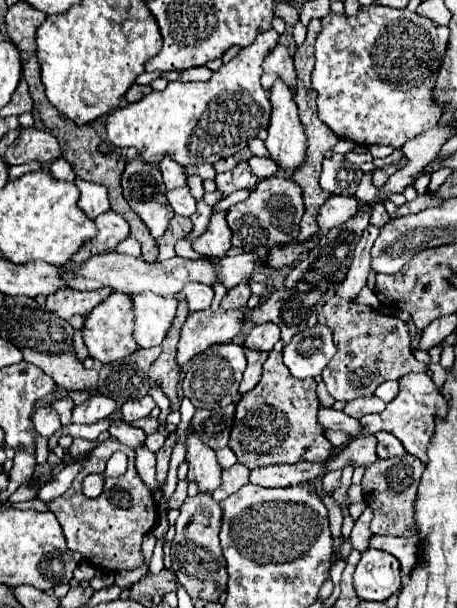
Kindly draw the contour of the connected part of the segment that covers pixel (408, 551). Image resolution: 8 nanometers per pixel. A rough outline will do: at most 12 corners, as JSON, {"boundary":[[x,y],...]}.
{"boundary":[[373,535],[369,547],[399,559],[403,575],[419,561],[419,537]]}

